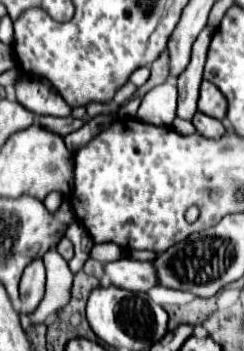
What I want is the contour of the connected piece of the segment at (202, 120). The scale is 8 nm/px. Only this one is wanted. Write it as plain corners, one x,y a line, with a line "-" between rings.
196,112
196,114
194,114
192,124
194,124
196,130
198,130
202,136
206,136
206,138
220,138
220,136
226,132
226,128
222,126
220,120
216,120
216,118
212,118
212,116
206,116
206,114
202,114
202,112

